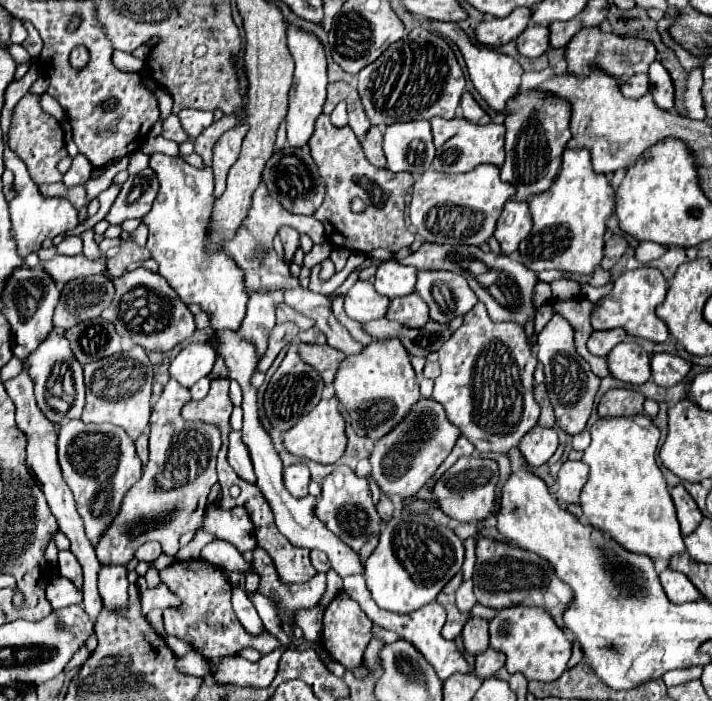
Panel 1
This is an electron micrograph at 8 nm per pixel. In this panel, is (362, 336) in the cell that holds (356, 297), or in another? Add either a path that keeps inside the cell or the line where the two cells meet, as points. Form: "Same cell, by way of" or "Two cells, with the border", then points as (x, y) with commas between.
Two cells, with the border (343, 297), (344, 311), (346, 311), (347, 316), (350, 319), (354, 319), (354, 321), (360, 322), (362, 324)

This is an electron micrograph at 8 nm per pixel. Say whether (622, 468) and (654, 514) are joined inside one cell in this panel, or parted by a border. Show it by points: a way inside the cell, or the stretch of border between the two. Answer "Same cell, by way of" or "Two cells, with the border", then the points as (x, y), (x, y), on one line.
Same cell, by way of (632, 478)

